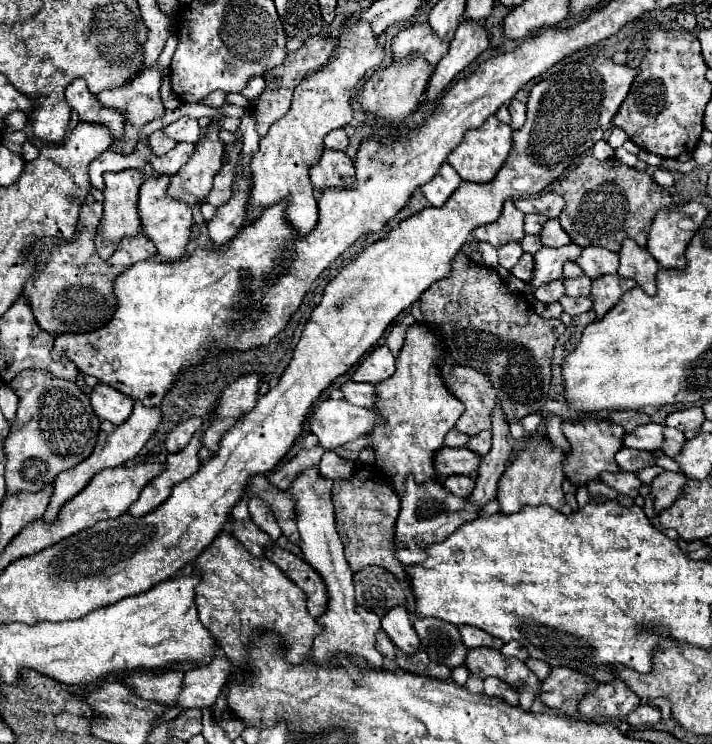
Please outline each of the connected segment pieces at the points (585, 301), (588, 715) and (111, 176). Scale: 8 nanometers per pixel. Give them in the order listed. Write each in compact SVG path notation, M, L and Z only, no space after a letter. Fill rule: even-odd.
M562 296L560 304L564 308L564 312L568 312L570 316L578 316L584 314L588 310L592 310L592 298L570 298L570 296Z
M602 682L588 690L578 702L578 712L584 720L626 720L626 716L640 704L640 698L622 682Z
M122 170L122 172L106 172L104 174L104 216L98 226L96 234L96 250L102 260L108 260L114 250L118 248L120 240L124 236L136 236L140 230L140 218L138 218L138 190L144 182L144 172L140 170Z

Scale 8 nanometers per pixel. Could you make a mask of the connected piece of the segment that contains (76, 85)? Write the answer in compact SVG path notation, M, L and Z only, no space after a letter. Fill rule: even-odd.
M76 78L66 86L66 100L72 106L74 112L78 112L82 122L94 122L94 124L106 124L110 126L116 140L124 136L124 118L118 114L118 110L110 110L108 106L102 106L94 94L90 94L86 82L82 78Z

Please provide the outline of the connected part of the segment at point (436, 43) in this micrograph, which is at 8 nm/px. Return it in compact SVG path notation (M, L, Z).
M420 22L410 26L408 30L400 30L392 40L392 52L394 60L402 60L412 54L422 54L432 66L438 64L438 60L446 54L448 42L442 42L434 30L430 30L430 22Z

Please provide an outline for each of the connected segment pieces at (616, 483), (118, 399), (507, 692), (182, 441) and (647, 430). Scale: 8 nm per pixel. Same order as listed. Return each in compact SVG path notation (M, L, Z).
M604 472L600 474L600 480L604 484L608 484L610 488L614 488L618 494L624 494L624 496L630 496L630 498L636 498L638 496L638 488L642 486L642 482L636 478L636 474L630 474L630 472Z
M98 382L92 388L90 402L100 420L108 420L116 426L122 424L130 416L132 406L134 406L134 402L126 394L122 394L120 390L114 390L112 386L106 386L102 382Z
M486 678L484 680L484 692L488 696L498 696L498 698L506 700L508 704L518 706L518 692L514 688L510 688L510 684L506 684L500 678Z
M190 418L186 422L180 422L166 438L166 448L168 452L180 452L184 446L190 442L194 432L202 426L202 418Z
M646 424L646 426L638 426L638 430L626 432L624 434L624 446L626 448L634 448L634 450L648 450L648 452L656 452L662 444L662 424Z

